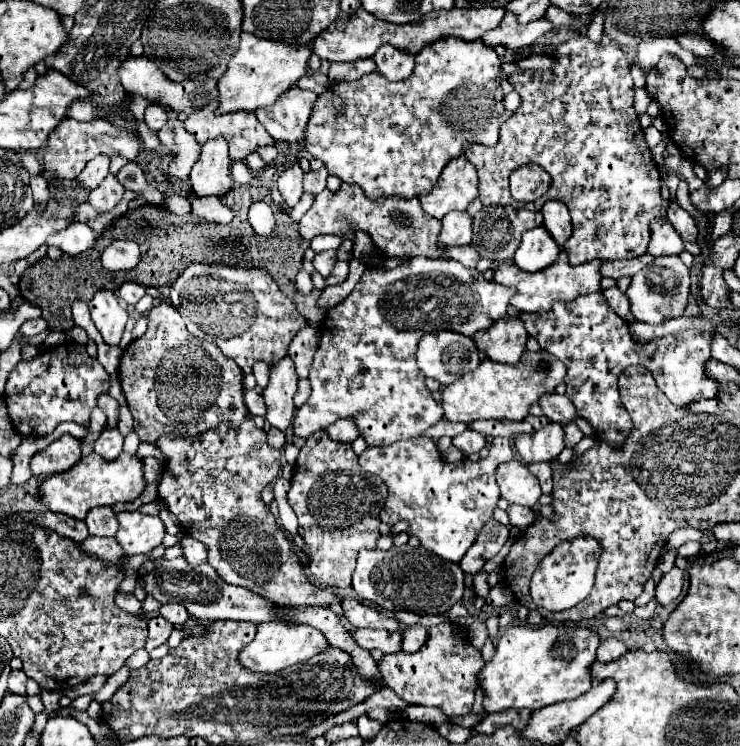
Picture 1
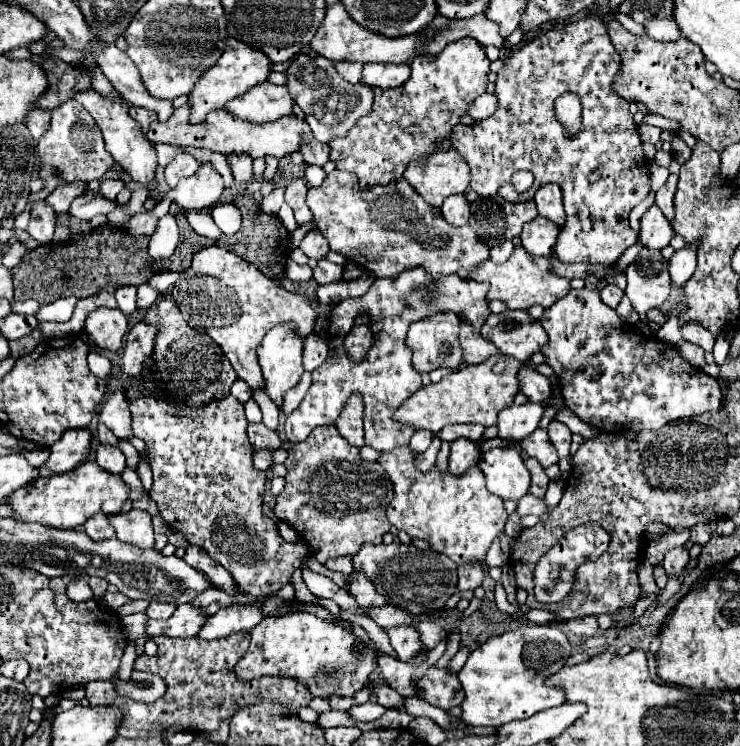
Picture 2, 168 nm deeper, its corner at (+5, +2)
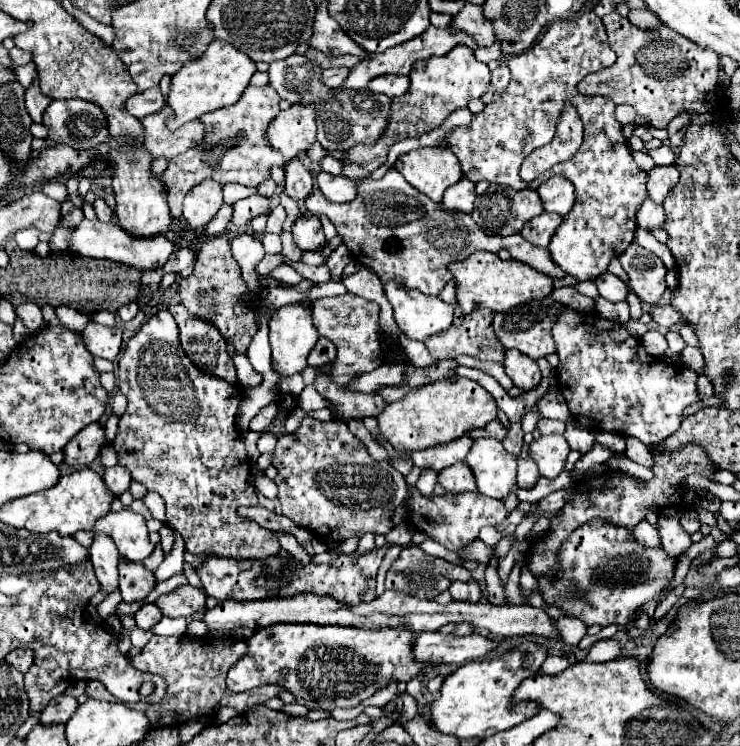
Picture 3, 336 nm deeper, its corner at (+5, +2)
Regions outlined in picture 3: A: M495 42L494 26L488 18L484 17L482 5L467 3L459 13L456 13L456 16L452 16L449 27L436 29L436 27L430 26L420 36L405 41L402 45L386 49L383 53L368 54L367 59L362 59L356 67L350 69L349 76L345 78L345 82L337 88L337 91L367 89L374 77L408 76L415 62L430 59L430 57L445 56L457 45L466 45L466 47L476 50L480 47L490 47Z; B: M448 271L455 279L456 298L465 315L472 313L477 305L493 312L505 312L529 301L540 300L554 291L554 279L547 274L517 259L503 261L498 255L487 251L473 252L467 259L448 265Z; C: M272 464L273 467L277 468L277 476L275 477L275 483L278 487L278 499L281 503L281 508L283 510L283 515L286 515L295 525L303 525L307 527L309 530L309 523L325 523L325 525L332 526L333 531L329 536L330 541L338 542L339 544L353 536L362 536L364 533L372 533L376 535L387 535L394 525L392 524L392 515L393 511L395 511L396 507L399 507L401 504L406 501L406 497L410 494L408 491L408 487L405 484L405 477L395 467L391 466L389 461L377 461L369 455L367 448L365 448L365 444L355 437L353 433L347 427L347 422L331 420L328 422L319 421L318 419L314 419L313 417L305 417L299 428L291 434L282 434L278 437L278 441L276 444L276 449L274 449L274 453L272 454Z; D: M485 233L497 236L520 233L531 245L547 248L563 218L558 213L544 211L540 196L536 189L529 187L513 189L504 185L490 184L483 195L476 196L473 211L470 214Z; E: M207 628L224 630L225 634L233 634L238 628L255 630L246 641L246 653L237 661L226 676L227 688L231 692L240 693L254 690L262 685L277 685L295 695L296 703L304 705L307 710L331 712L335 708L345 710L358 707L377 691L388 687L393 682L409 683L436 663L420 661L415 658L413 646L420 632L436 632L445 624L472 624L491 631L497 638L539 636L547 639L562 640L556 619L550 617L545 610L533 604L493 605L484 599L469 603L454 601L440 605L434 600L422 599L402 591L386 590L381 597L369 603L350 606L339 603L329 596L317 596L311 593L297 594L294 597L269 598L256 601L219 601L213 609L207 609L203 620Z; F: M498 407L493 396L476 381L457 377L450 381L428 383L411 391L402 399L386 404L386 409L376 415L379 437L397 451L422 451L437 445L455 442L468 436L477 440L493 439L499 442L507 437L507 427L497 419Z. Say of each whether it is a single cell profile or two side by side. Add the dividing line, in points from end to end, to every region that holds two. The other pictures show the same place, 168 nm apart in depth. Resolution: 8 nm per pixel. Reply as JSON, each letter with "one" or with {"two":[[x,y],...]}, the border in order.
{"A":{"two":[[448,27],[456,31],[466,32],[478,47]]},"B":"one","C":"one","D":{"two":[[543,212],[530,219],[520,232]]},"E":{"two":[[255,630],[280,622],[336,623],[367,628],[407,626],[417,634]]},"F":{"two":[[495,418],[482,428],[472,429],[468,435]]}}

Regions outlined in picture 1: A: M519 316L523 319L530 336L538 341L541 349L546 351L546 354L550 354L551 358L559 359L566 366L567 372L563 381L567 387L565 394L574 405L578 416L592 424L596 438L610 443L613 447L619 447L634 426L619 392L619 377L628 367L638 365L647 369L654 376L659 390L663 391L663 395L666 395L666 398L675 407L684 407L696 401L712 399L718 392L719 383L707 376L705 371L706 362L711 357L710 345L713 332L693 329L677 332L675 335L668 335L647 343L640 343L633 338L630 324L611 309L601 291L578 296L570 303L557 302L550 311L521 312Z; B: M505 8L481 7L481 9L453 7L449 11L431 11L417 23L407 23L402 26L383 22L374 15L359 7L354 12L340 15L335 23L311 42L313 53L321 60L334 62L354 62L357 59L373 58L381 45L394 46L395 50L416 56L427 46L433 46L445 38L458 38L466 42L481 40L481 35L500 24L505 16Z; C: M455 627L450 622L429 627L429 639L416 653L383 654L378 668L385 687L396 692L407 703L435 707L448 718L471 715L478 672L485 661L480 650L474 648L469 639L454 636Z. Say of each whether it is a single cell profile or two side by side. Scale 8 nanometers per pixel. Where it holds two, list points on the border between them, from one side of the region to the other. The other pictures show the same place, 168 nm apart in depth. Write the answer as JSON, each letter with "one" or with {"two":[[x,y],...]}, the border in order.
{"A":"one","B":"one","C":"one"}

